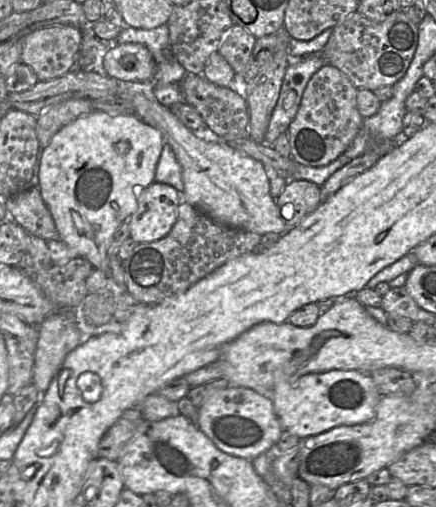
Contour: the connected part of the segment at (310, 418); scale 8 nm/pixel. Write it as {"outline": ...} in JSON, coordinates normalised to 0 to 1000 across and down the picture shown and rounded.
{"outline":[[[766,728],[690,742],[679,755],[635,755],[624,769],[631,817],[649,850],[697,866],[778,840],[851,830],[872,781],[849,740],[817,730]]]}

